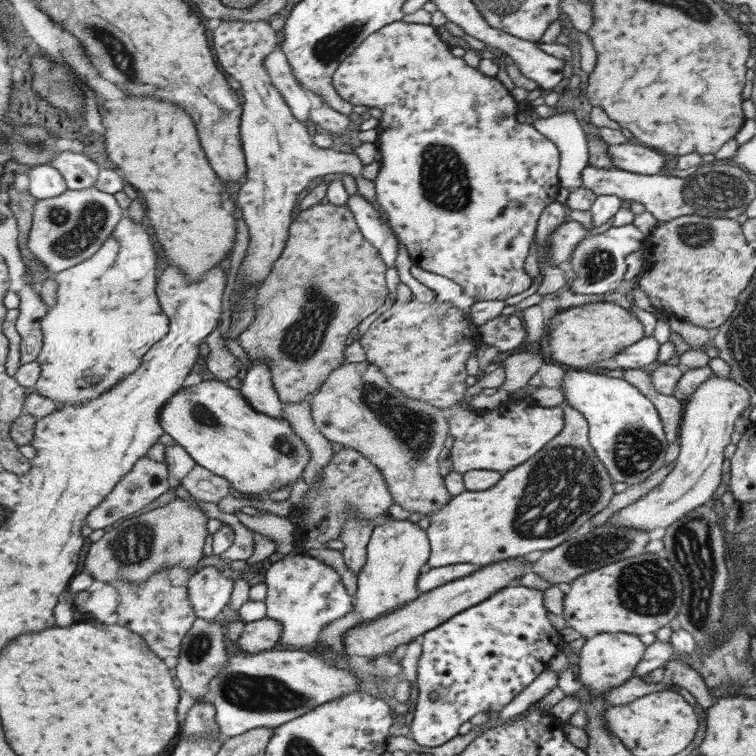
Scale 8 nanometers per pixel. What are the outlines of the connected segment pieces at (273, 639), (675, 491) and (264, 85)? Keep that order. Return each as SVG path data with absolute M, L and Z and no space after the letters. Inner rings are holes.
M268 616L258 621L246 623L237 647L247 654L271 650L280 644L283 631L283 623Z
M713 375L707 377L683 402L683 418L679 426L679 450L671 471L661 482L647 494L631 503L627 508L623 507L618 519L611 519L611 524L620 527L639 529L642 531L665 528L677 522L681 517L687 516L693 509L711 502L712 494L720 483L722 467L726 465L723 450L729 444L729 436L733 432L733 424L740 412L743 412L749 404L749 393L730 378Z
M224 18L212 33L217 60L225 72L240 83L244 95L241 134L248 174L245 175L244 182L236 188L234 199L248 226L250 242L243 264L237 270L237 279L232 280L227 295L227 315L232 315L241 310L244 292L255 285L261 286L272 273L273 265L285 252L293 224L293 210L299 202L299 196L302 196L301 192L313 182L313 178L335 172L345 172L353 176L359 194L367 197L387 224L390 222L389 216L385 215L377 201L376 183L361 175L364 164L359 155L348 149L315 146L307 126L296 117L284 95L272 83L272 75L264 62L265 57L277 50L281 38L268 20L245 22Z

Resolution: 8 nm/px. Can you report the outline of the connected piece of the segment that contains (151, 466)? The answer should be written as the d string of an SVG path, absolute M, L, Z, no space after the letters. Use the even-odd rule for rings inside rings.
M140 458L136 466L133 467L129 474L126 474L108 494L103 502L88 516L86 522L88 530L101 530L111 526L113 522L125 518L127 514L133 514L137 510L143 510L145 506L149 506L153 500L157 500L161 494L165 494L169 490L170 470L167 463L155 462L151 458Z

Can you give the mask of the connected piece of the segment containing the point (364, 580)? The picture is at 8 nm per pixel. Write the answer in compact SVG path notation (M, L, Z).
M407 518L389 519L375 527L367 552L368 559L358 574L354 594L354 608L360 612L355 625L375 620L419 596L417 580L423 566L430 560L432 543L427 529L419 528L417 523L410 522Z

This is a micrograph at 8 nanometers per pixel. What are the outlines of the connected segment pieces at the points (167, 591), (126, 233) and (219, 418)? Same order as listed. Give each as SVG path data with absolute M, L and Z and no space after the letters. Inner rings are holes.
M169 569L152 574L148 581L140 585L125 579L107 584L116 588L120 594L120 603L117 607L118 623L121 626L129 626L129 630L143 636L151 644L151 648L157 650L157 654L161 654L160 658L179 658L183 648L181 644L191 632L198 617L188 587L173 586L173 580L169 578Z
M124 214L100 253L56 274L57 298L42 324L44 349L36 358L36 362L41 365L41 372L34 388L35 393L56 400L60 408L91 402L131 377L140 368L152 346L168 336L170 321L157 294L159 254L153 242L155 240L151 239L145 225Z
M210 374L205 375L203 382L181 389L170 398L162 410L160 421L166 433L183 446L195 460L195 464L225 478L243 496L248 494L250 497L260 498L265 492L285 486L293 487L304 476L312 458L311 449L288 420L255 410L241 389L231 388L224 380L215 379Z

